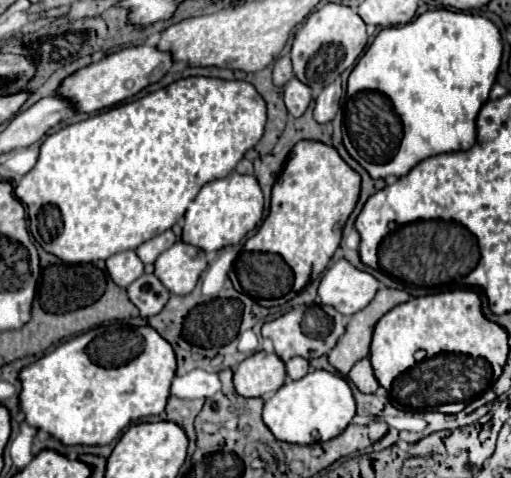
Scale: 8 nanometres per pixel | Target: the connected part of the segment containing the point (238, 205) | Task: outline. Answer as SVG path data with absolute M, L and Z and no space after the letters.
M232 171L224 179L206 183L196 199L190 203L184 215L184 233L182 241L196 245L204 251L220 251L228 245L238 245L262 219L264 197L254 175L240 175Z

